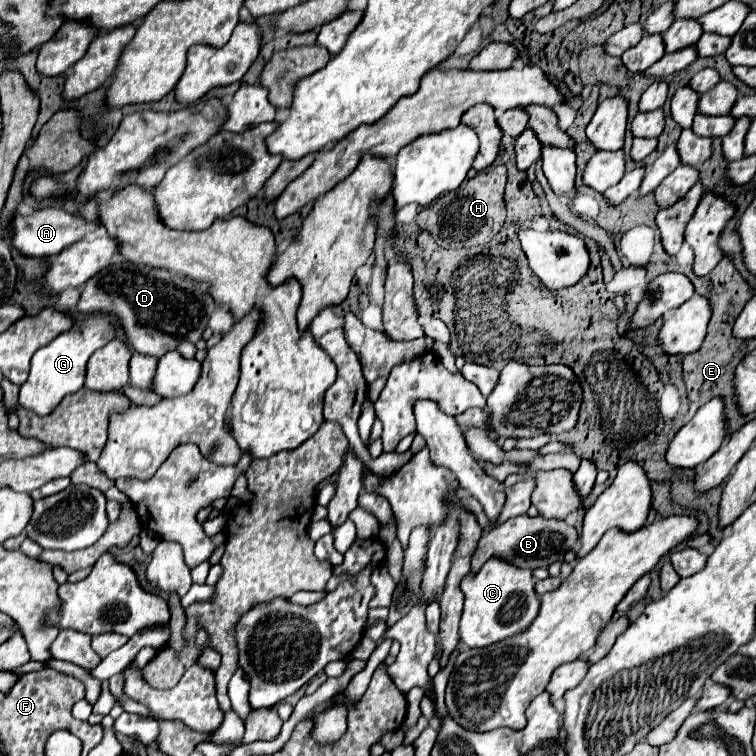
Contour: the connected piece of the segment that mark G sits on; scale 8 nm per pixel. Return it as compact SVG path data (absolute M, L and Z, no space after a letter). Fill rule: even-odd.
M104 316L76 322L76 328L72 328L72 332L62 332L60 336L56 336L46 348L40 348L32 356L30 376L20 386L20 396L18 396L20 406L38 414L38 416L52 414L56 410L56 406L64 400L64 396L74 394L84 386L88 358L98 348L108 344L112 338L114 338L114 330L110 326L110 320Z

